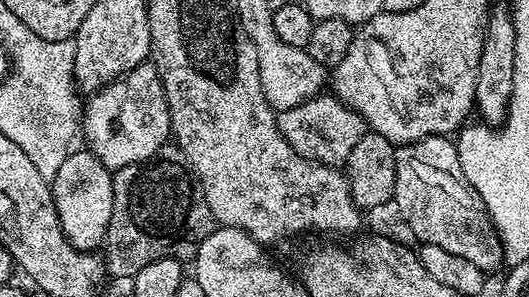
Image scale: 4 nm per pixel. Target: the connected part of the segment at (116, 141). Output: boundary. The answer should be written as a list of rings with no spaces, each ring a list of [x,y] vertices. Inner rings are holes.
[[[151,61],[139,63],[130,73],[89,94],[87,99],[82,107],[82,139],[84,135],[85,141],[88,142],[85,143],[87,150],[96,155],[98,161],[102,161],[102,165],[109,169],[144,163],[150,157],[159,155],[161,147],[169,142],[172,130],[170,109],[166,105],[166,93],[162,89],[158,69]]]

